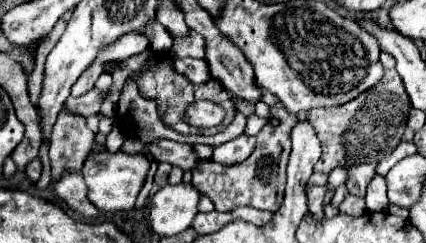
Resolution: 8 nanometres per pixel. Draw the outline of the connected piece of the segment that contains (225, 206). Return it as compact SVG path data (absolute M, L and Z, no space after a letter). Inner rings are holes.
M276 102L276 112L270 106L270 116L266 126L256 136L256 150L248 156L246 162L238 162L232 166L224 166L214 160L200 160L196 162L196 170L192 170L192 184L202 190L216 206L218 212L228 212L238 206L252 206L258 210L276 212L284 198L286 188L286 166L290 156L290 130L298 122L294 114L284 110L282 102ZM278 120L280 124L270 124Z

